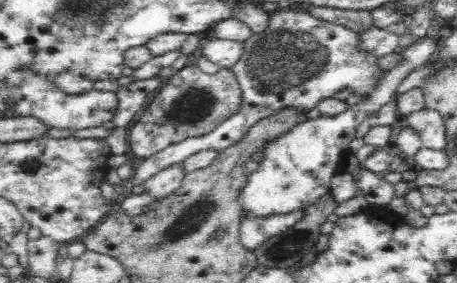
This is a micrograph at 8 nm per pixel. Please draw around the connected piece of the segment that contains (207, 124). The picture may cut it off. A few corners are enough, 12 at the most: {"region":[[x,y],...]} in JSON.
{"region":[[229,69],[178,72],[130,129],[135,161],[240,111]]}

